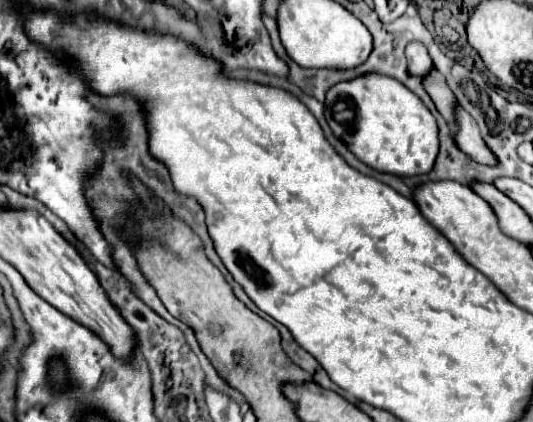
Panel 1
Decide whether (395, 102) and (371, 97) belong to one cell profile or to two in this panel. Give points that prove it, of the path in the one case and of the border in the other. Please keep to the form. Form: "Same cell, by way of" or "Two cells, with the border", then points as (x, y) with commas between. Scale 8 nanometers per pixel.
Same cell, by way of (383, 108)

